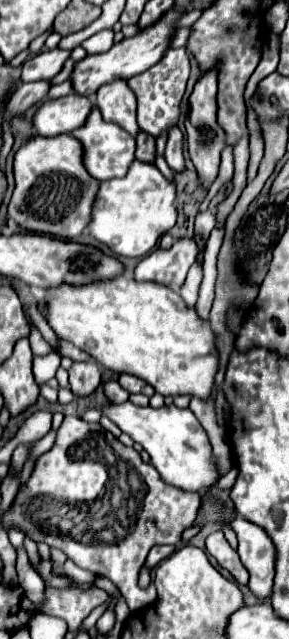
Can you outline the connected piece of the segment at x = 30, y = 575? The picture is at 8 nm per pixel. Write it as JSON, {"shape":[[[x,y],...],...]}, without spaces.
{"shape":[[[18,550],[18,564],[16,564],[16,570],[18,570],[18,586],[24,590],[24,596],[34,602],[36,606],[42,606],[44,600],[46,600],[46,594],[44,594],[44,580],[40,578],[40,574],[32,568],[28,556],[26,556],[26,550]]]}

